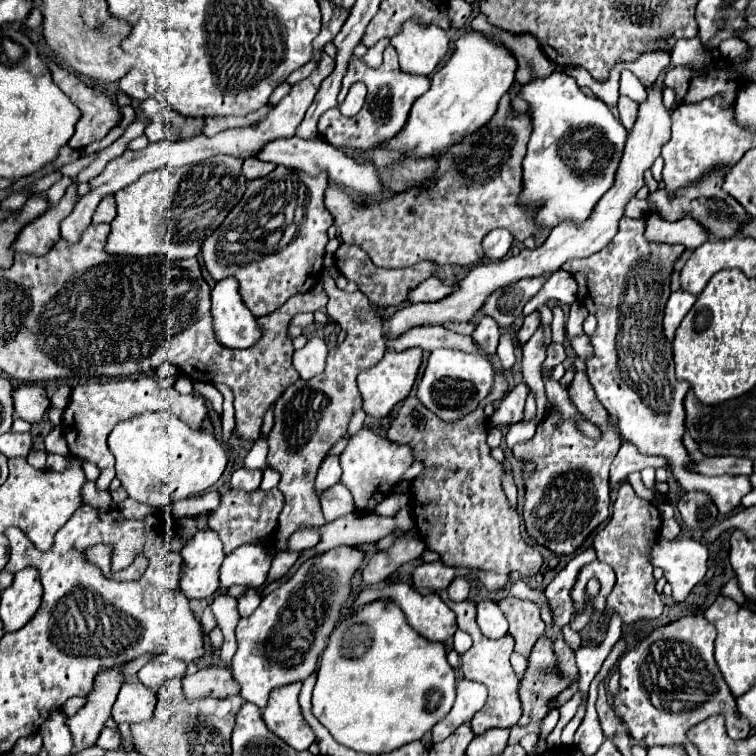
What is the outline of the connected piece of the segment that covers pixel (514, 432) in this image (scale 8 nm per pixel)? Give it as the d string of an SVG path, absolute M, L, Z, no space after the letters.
M532 418L530 422L518 422L518 424L512 424L512 426L508 428L506 438L504 438L506 448L512 450L518 442L530 440L530 438L534 436L534 432L536 432L536 418Z

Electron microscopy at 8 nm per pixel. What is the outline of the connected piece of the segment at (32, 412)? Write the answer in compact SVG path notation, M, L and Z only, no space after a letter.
M20 386L14 390L14 410L26 422L40 422L50 408L50 400L42 386Z

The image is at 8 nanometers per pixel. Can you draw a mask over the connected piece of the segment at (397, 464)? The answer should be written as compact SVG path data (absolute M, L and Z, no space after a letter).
M364 428L356 436L350 438L346 450L340 454L340 466L342 466L342 484L352 492L354 506L358 512L374 512L374 508L390 494L394 492L396 484L404 476L404 472L414 462L414 450L410 446L402 446L398 442L390 442L376 432Z

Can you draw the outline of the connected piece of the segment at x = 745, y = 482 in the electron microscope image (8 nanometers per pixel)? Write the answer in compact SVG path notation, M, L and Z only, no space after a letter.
M622 218L620 230L614 236L614 240L602 248L600 252L566 262L562 268L570 272L576 280L582 278L582 282L588 288L588 296L594 304L592 312L598 318L598 328L594 332L592 346L594 346L594 358L588 360L588 378L596 390L598 400L608 410L610 416L618 418L618 430L620 434L638 446L642 454L660 456L668 460L668 466L680 484L684 492L688 490L702 490L712 500L714 506L720 510L720 514L732 512L736 506L740 506L740 500L744 494L750 492L750 480L748 476L702 476L692 470L692 458L686 452L686 446L682 442L686 434L686 410L684 410L684 398L690 386L686 382L676 380L674 376L674 362L672 362L672 348L662 332L662 316L664 306L670 296L670 274L672 264L682 256L686 250L684 246L668 246L668 244L652 244L648 242L644 234L644 218Z

